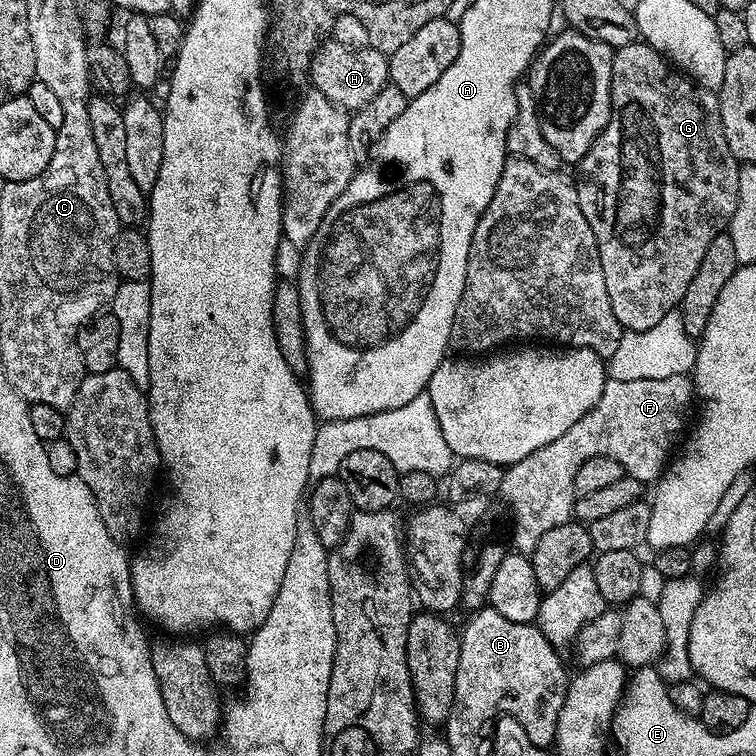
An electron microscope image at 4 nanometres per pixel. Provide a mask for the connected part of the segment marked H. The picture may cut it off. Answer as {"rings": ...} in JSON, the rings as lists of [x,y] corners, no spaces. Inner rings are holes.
{"rings":[[[328,38],[312,55],[311,80],[311,87],[317,92],[326,94],[326,98],[333,106],[345,113],[353,114],[370,103],[374,96],[389,83],[388,56],[371,46],[353,51],[340,45],[333,38]]]}

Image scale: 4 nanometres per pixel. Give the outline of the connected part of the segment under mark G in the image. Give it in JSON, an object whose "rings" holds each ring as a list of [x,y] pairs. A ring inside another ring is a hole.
{"rings":[[[633,42],[615,49],[612,53],[612,113],[602,134],[598,134],[588,153],[580,160],[578,171],[580,177],[575,177],[574,180],[578,202],[582,206],[582,214],[586,214],[586,222],[590,222],[590,230],[594,230],[594,238],[600,251],[602,274],[606,278],[606,294],[610,296],[610,310],[614,312],[614,318],[624,332],[650,330],[650,326],[658,326],[658,322],[662,322],[666,314],[679,309],[686,294],[686,286],[690,286],[690,278],[694,278],[694,273],[698,271],[698,262],[702,262],[702,254],[706,254],[706,246],[710,246],[710,242],[714,242],[714,238],[721,235],[731,224],[738,202],[738,162],[730,154],[724,137],[717,93],[697,86],[646,43]]]}

